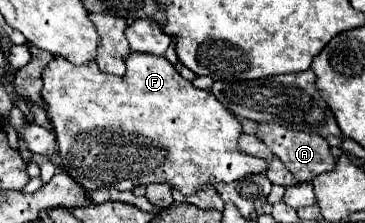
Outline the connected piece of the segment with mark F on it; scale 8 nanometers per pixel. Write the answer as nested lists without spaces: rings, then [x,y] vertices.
[[[130,52],[124,62],[126,74],[122,78],[100,72],[96,62],[74,66],[60,56],[54,56],[42,70],[42,100],[46,102],[46,116],[60,142],[58,154],[62,158],[62,168],[66,168],[84,190],[132,190],[138,184],[166,182],[182,194],[196,194],[202,184],[234,182],[266,170],[268,164],[264,160],[236,150],[242,126],[210,90],[194,88],[164,56]]]

